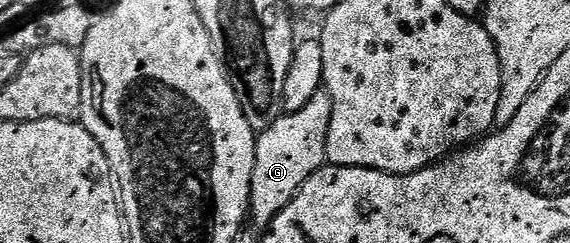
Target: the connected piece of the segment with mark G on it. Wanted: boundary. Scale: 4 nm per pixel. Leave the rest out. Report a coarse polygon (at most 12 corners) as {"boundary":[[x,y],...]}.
{"boundary":[[322,91],[257,133],[249,213],[272,225],[326,164]]}

